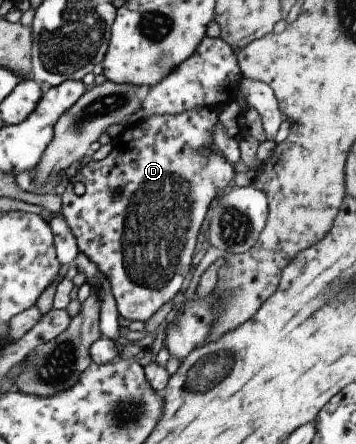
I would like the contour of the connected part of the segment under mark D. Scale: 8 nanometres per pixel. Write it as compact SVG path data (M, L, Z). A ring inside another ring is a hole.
M212 107L138 119L111 138L110 153L104 159L87 161L67 180L59 210L64 223L72 231L79 251L104 273L117 312L128 321L144 324L164 303L178 296L191 263L196 261L192 253L208 205L232 184L235 173L232 166L212 145L212 127L218 122L217 110ZM202 149L208 150L208 154L201 155ZM74 183L82 183L84 193L76 195L72 190Z

